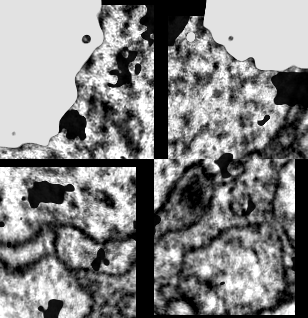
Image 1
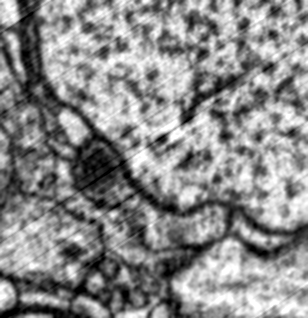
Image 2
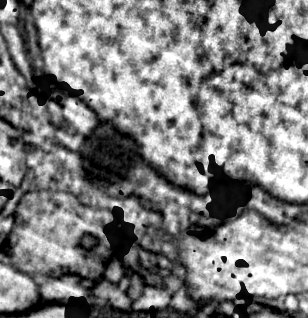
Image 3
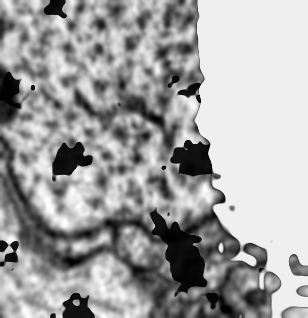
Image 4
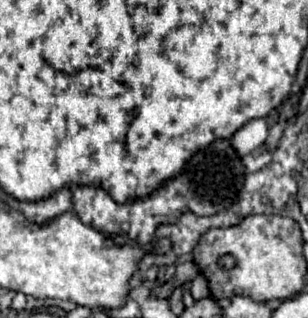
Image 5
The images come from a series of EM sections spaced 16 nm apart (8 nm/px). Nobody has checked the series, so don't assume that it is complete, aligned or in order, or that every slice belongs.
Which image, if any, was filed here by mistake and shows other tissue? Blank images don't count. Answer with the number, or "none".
none

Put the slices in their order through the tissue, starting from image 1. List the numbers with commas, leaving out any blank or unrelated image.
1, 2, 4, 3, 5

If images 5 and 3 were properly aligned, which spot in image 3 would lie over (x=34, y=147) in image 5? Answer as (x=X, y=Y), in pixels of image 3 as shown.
(x=292, y=148)

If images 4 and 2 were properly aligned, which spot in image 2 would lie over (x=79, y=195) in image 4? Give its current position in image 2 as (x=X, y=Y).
(x=274, y=190)

